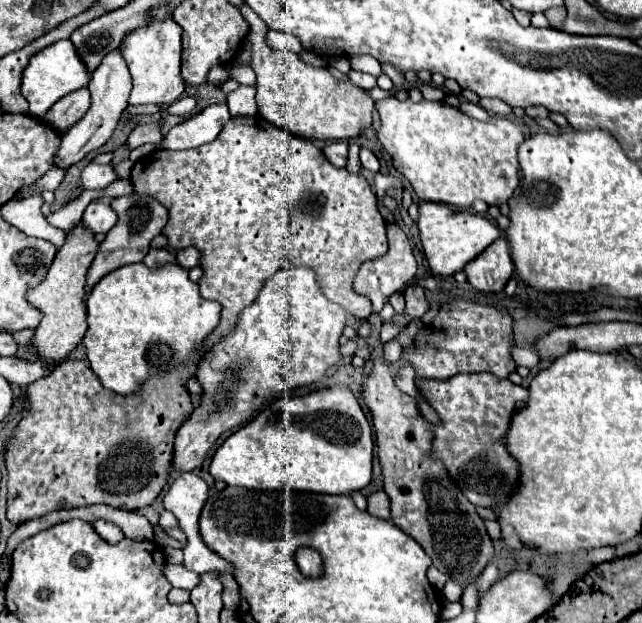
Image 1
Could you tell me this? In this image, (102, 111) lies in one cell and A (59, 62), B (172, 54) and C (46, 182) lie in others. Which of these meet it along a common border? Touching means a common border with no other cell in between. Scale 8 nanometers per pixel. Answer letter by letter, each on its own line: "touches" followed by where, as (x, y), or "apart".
A: touches (90, 79)
B: touches (128, 72)
C: touches (60, 166)

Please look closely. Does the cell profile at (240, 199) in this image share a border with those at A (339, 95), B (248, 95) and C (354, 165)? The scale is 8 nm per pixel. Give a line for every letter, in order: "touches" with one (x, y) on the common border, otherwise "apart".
A: touches (283, 129)
B: touches (243, 115)
C: touches (350, 171)

